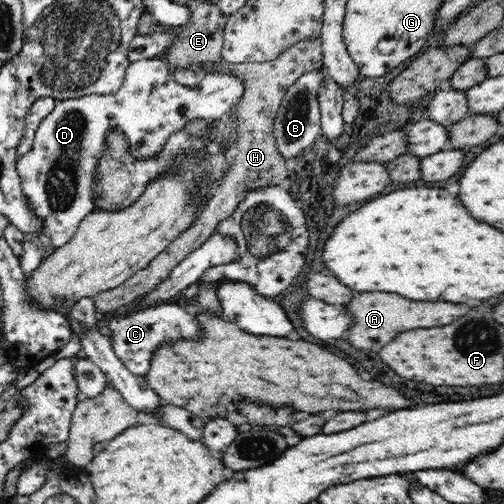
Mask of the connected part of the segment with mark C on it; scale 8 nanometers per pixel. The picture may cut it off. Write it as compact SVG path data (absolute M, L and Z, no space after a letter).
M175 302L162 303L149 309L128 311L122 310L105 316L103 323L107 323L112 330L112 342L116 357L134 375L146 375L150 369L153 353L163 343L192 339L199 334L198 323L192 314L188 314Z

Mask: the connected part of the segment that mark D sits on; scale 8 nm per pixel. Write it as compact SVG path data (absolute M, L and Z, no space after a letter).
M154 58L130 63L120 90L114 94L87 94L80 98L57 101L54 110L35 130L32 150L21 155L17 160L17 171L21 178L23 193L29 206L43 222L41 233L34 233L32 236L24 235L23 238L23 253L19 259L26 278L29 279L42 264L42 254L48 244L57 249L70 242L82 218L96 209L93 188L97 181L97 166L99 158L108 148L107 134L111 130L118 130L124 135L125 142L129 145L128 153L134 159L152 159L168 144L173 134L182 133L186 137L192 136L187 127L192 121L222 118L239 103L243 92L244 85L238 77L216 73L201 76L194 88L184 86L174 78L166 60Z

